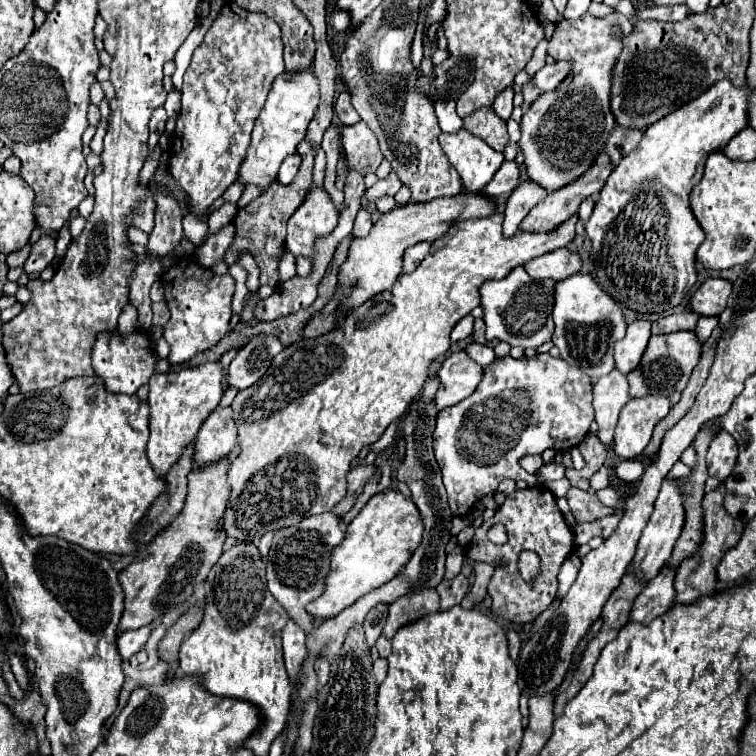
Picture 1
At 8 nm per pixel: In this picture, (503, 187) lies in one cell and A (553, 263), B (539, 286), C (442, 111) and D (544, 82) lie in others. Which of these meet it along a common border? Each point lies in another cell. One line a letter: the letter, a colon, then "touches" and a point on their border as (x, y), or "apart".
A: apart
B: apart
C: apart
D: apart

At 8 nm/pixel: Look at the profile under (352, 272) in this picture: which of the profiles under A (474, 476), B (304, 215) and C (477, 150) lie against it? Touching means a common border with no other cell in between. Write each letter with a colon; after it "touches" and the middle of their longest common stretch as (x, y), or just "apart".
A: apart
B: apart
C: touches (472, 191)

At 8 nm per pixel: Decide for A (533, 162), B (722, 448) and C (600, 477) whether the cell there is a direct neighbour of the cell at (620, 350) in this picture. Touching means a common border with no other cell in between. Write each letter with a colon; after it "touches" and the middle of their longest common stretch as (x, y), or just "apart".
A: apart
B: apart
C: apart

